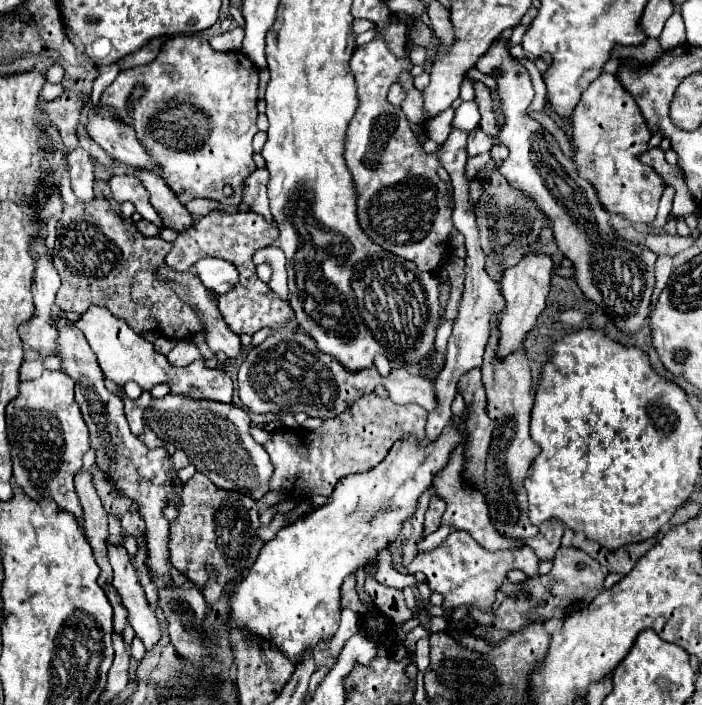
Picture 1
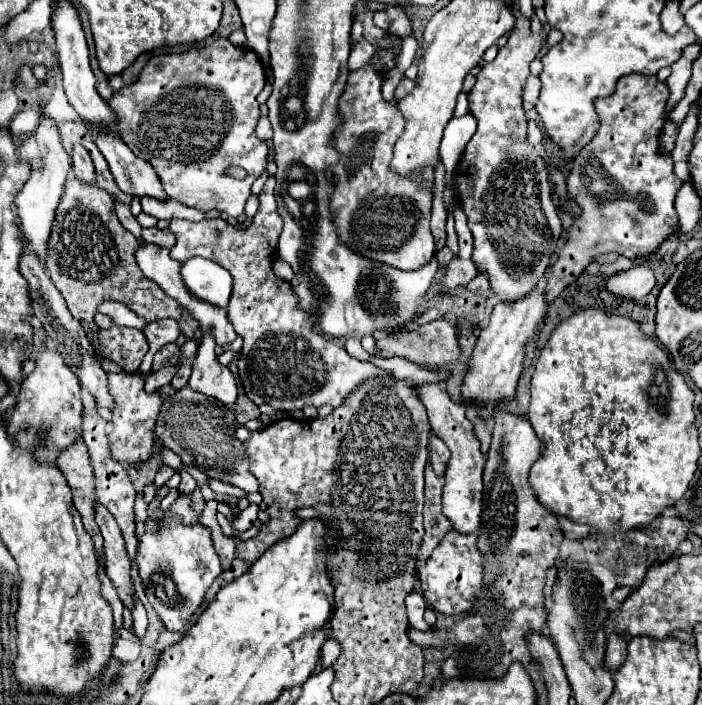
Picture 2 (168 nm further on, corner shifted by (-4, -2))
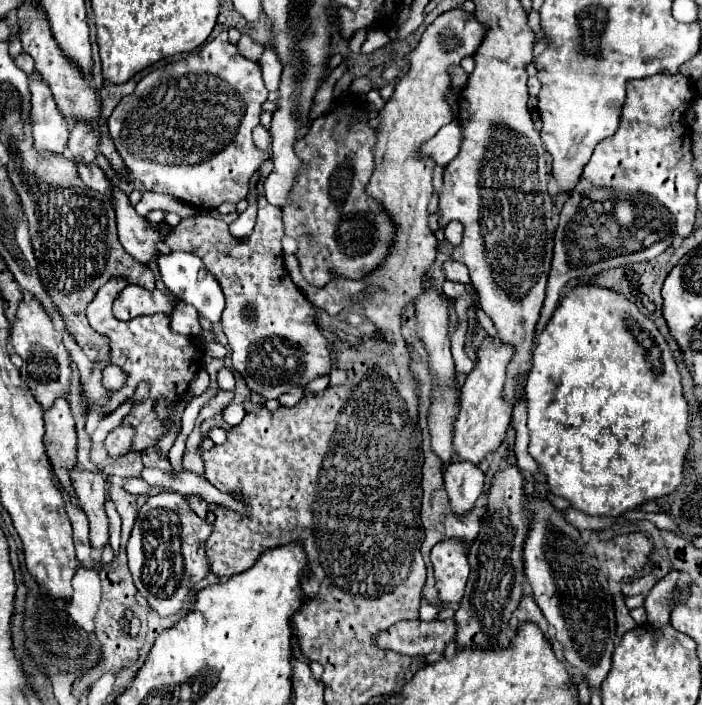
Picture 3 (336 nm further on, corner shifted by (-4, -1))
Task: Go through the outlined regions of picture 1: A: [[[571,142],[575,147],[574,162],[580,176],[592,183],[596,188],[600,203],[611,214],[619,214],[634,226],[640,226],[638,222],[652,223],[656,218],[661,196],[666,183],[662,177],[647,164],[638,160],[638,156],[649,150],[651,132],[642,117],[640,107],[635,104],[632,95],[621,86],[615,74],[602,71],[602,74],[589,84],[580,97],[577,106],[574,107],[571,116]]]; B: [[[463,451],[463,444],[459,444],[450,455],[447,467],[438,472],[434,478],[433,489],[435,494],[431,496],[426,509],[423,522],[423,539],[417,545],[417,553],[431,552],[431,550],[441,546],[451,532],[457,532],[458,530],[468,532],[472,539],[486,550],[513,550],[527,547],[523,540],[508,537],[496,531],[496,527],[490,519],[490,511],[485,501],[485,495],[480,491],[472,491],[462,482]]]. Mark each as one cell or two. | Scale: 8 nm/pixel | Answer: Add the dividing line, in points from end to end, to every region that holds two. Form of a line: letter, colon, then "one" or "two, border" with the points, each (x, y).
A: one
B: two, border (435, 493), (443, 499), (446, 505), (437, 528), (423, 537)

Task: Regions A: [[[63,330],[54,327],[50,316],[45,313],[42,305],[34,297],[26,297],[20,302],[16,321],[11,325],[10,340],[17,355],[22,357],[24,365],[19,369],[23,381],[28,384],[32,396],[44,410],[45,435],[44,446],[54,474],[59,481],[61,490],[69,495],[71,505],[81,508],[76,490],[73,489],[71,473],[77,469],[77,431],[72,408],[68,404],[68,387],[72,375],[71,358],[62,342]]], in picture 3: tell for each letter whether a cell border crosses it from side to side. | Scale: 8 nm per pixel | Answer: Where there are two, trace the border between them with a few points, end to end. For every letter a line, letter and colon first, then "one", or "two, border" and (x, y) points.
A: two, border (66, 399), (60, 397), (45, 412)

